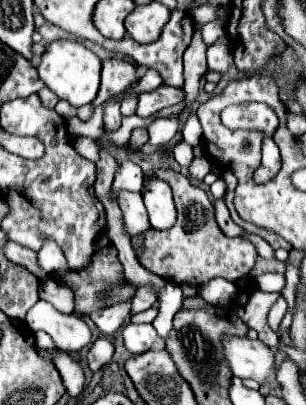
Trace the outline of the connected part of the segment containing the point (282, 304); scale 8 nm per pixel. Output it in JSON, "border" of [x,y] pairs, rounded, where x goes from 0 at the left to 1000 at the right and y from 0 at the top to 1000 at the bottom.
{"border":[[[915,733],[902,751],[895,751],[879,773],[876,773],[876,802],[895,815],[908,817],[908,802],[915,802],[915,793],[922,793],[922,783],[928,783],[928,773],[935,773],[935,763],[941,763],[941,753],[935,753],[935,743],[928,743],[928,733]]]}

